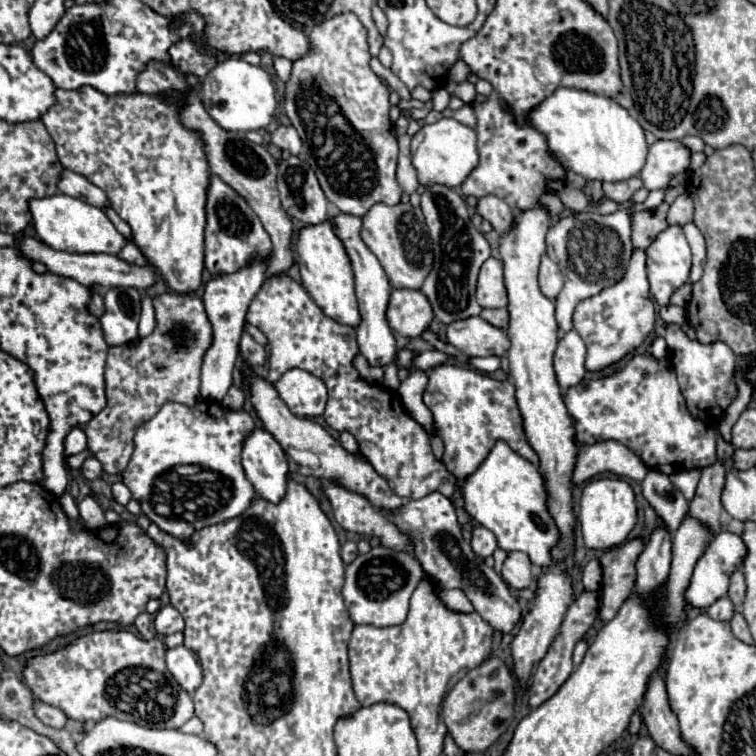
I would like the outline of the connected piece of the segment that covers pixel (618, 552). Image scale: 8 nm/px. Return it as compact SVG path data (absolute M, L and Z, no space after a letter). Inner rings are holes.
M641 538L627 540L599 558L603 568L603 582L601 582L601 610L599 618L603 622L615 618L621 604L633 594L635 588L635 562L637 556L643 552L645 542Z

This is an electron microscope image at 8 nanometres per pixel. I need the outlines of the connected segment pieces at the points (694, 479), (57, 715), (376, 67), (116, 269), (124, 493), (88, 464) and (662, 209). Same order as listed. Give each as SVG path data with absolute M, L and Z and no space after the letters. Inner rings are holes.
M695 468L695 470L685 470L685 472L675 472L669 478L673 486L679 488L687 500L691 500L695 496L695 486L699 484L699 476L701 476L701 470Z
M39 700L35 702L35 714L39 714L39 720L51 728L63 728L67 722L67 716L59 708L43 704Z
M371 58L370 67L382 80L387 83L391 90L398 93L401 99L411 99L411 93L407 90L405 84L403 84L403 82L401 82L401 80L399 80L399 78L397 78L390 69L384 67L378 58Z
M23 238L15 244L19 248L19 252L33 260L33 262L43 262L53 274L59 274L59 276L67 276L67 278L73 278L77 280L79 284L83 286L105 286L105 288L111 288L111 286L117 286L117 288L137 288L139 292L151 288L155 282L157 282L157 272L151 264L147 266L135 266L135 264L129 264L125 260L121 260L119 256L111 256L111 254L71 254L71 252L59 252L59 250L53 250L49 248L47 244L43 244L41 240L37 238Z
M115 482L113 486L111 486L111 490L113 490L113 498L119 502L119 504L127 504L129 500L131 500L131 492L129 492L129 488L123 484L123 482Z
M97 458L85 460L83 466L81 466L81 470L83 470L83 476L85 476L87 480L97 480L97 478L101 478L101 472L103 472L101 462L99 462Z
M661 204L655 210L645 210L645 212L633 214L633 218L631 218L631 222L633 222L631 240L633 240L635 248L643 248L645 250L653 242L655 234L663 232L669 226L667 220L665 220L667 218L667 210L669 210L669 206Z

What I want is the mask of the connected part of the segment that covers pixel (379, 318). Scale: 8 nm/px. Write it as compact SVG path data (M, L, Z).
M337 214L331 220L335 224L335 232L339 234L339 238L343 240L343 244L347 248L347 254L349 254L349 258L353 262L353 270L355 270L355 290L357 290L357 302L359 302L359 312L361 312L361 322L357 326L359 350L369 360L371 366L387 366L387 364L395 362L395 358L397 358L395 338L387 324L387 318L385 318L391 284L389 284L387 274L385 274L383 266L379 264L379 260L371 254L371 250L361 240L361 234L359 234L361 218L351 216L351 214Z

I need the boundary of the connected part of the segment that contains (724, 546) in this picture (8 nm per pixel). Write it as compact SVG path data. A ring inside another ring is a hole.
M719 532L705 548L703 556L699 558L699 562L695 564L691 582L685 590L685 600L689 606L693 608L707 608L711 606L717 598L727 594L727 586L729 586L729 576L733 574L735 568L741 566L743 562L743 554L747 554L747 548L743 546L743 540L739 538L739 534L733 532Z

